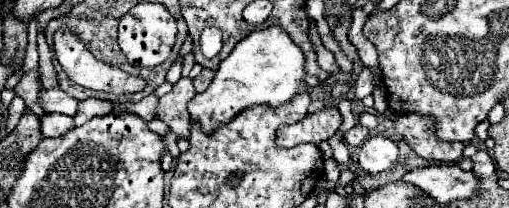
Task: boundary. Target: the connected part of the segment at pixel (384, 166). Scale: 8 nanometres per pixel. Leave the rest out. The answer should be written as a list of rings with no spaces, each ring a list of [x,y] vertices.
[[[374,136],[362,144],[358,152],[358,164],[366,174],[374,176],[394,168],[398,164],[398,154],[400,150],[392,140],[384,136]]]

